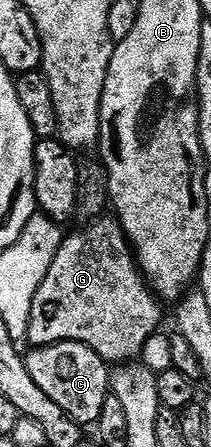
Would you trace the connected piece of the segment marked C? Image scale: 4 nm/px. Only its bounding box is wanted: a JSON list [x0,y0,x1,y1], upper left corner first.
[24,341,110,427]

